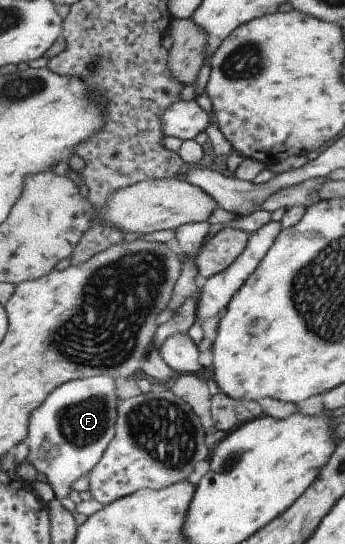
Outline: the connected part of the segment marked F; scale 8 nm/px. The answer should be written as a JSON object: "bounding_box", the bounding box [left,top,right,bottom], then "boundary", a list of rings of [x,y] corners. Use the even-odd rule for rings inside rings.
{"bounding_box":[20,375,121,500],"boundary":[[[107,375],[87,377],[71,381],[69,385],[61,385],[61,389],[57,389],[57,393],[51,393],[49,401],[45,401],[45,405],[41,405],[37,413],[33,413],[33,421],[29,423],[28,454],[20,463],[27,461],[37,472],[43,473],[59,500],[67,499],[73,485],[101,463],[105,451],[115,439],[119,401],[121,399],[117,395],[116,381]]]}

